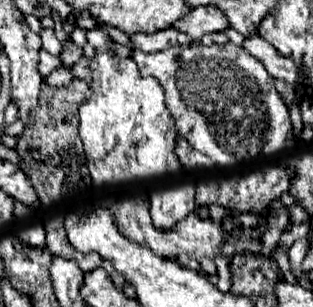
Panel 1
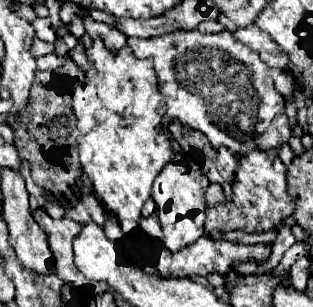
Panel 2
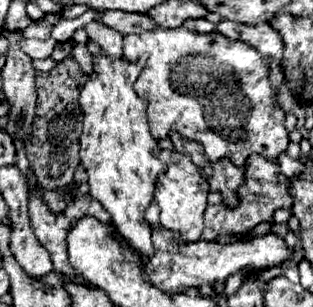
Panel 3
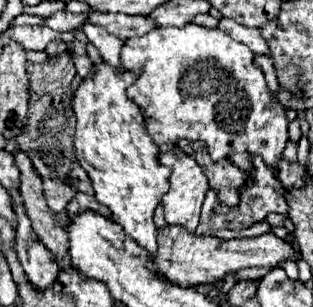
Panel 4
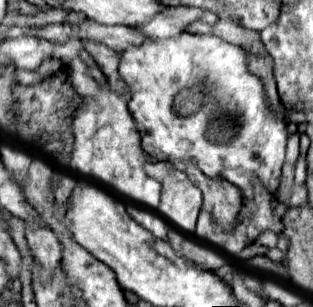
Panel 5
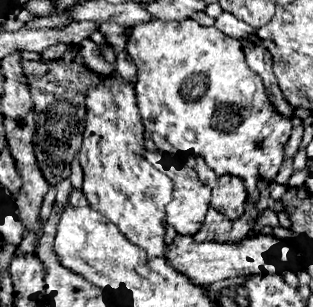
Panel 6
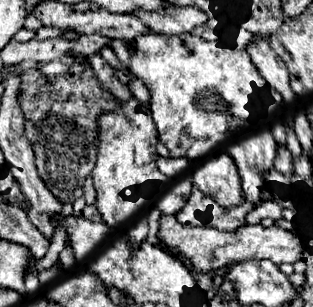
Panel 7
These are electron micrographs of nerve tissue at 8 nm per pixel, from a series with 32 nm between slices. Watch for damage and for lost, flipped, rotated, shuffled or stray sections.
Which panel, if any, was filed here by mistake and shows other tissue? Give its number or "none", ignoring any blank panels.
none

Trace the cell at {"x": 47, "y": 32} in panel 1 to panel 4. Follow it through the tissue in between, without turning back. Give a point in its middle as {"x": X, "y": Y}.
{"x": 22, "y": 20}

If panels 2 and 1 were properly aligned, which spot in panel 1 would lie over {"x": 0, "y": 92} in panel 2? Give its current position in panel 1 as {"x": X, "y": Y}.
{"x": 7, "y": 113}

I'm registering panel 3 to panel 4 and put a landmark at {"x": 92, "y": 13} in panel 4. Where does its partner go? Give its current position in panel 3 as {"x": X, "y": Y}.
{"x": 94, "y": 12}

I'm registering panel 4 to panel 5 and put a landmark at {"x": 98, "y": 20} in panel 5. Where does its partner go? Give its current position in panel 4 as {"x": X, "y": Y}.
{"x": 100, "y": 7}

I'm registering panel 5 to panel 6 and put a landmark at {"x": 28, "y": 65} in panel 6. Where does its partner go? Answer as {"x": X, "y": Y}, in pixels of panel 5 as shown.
{"x": 15, "y": 89}

